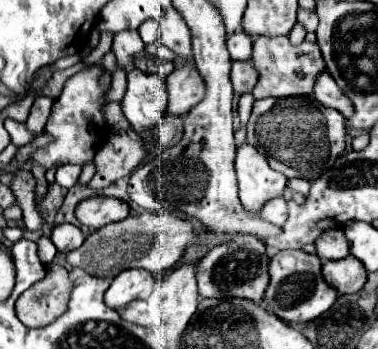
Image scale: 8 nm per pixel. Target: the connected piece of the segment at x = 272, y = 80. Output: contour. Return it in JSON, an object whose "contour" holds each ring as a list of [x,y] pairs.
{"contour":[[[289,36],[279,38],[257,38],[253,44],[251,62],[259,72],[259,82],[253,88],[253,98],[287,98],[287,96],[313,96],[313,86],[321,70],[325,70],[325,62],[317,44],[303,42],[299,46],[289,44]]]}

